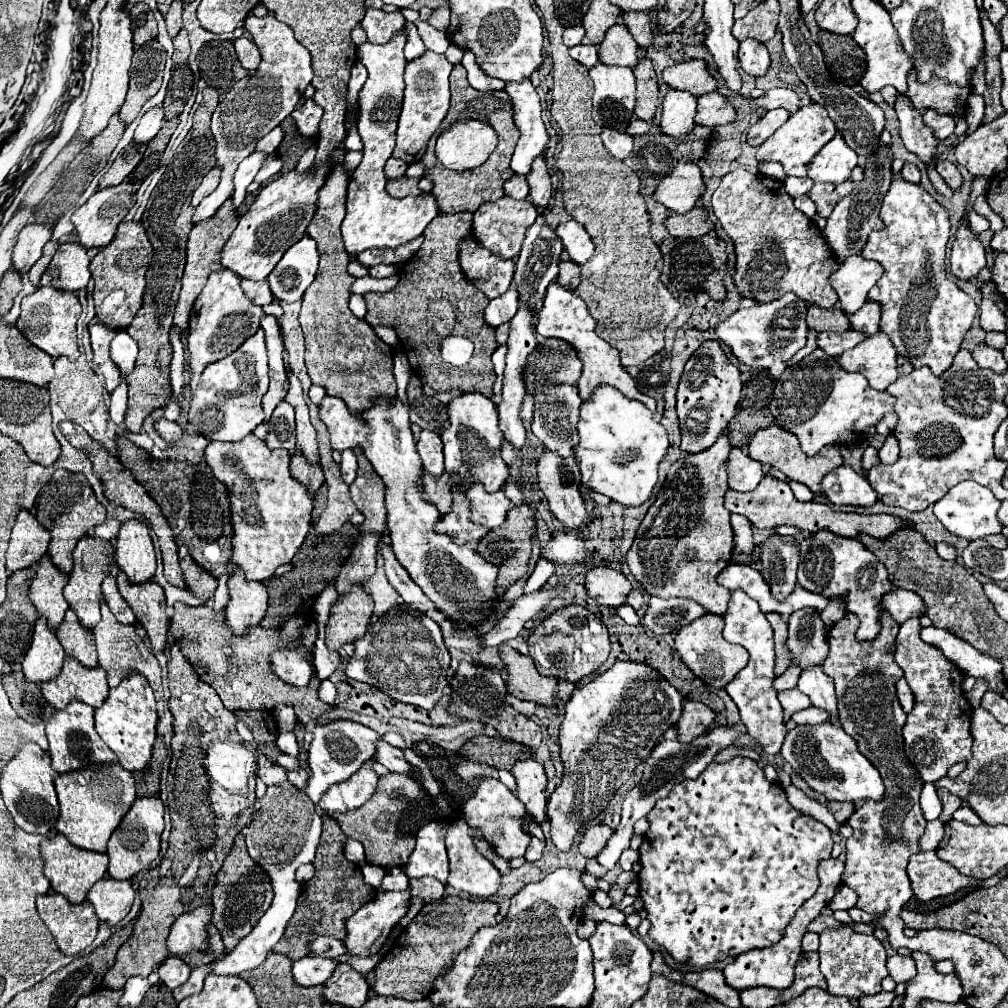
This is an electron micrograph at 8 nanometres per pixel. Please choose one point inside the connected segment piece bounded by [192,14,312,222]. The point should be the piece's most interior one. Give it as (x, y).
(259, 102)

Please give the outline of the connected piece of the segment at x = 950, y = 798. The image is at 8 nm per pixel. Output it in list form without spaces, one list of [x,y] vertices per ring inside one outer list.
[[[940,788],[938,790],[938,798],[940,798],[940,802],[942,802],[942,814],[940,814],[940,822],[948,822],[948,820],[952,820],[952,814],[954,814],[954,810],[958,810],[960,806],[962,806],[962,800],[958,798],[958,796],[954,796],[954,794],[950,794],[948,790],[944,790],[944,788]]]

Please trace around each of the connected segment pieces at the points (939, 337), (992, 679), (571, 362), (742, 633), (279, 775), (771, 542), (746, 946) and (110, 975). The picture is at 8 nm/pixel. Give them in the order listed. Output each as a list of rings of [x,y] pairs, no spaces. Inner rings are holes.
[[[892,174],[892,184],[884,196],[880,218],[884,220],[884,230],[872,232],[864,246],[862,256],[876,260],[884,266],[884,274],[878,284],[870,290],[868,300],[876,300],[882,304],[882,324],[880,330],[890,336],[894,342],[898,356],[906,356],[912,360],[914,368],[930,366],[930,370],[940,376],[960,350],[964,334],[972,326],[976,314],[976,302],[972,296],[962,292],[946,274],[946,242],[950,236],[950,220],[948,210],[938,204],[922,184],[912,184],[902,178],[902,174]]]
[[[925,627],[922,628],[920,636],[924,642],[934,642],[936,648],[944,650],[944,656],[952,658],[952,662],[956,662],[956,666],[960,666],[964,674],[974,678],[986,678],[990,684],[990,690],[1000,694],[1004,692],[1004,684],[996,680],[996,674],[1002,670],[1000,660],[976,650],[972,644],[968,644],[966,640],[958,638],[954,632],[944,628]]]
[[[536,346],[532,354],[526,358],[526,366],[522,372],[522,380],[526,384],[526,392],[532,394],[538,386],[558,386],[570,384],[576,386],[582,374],[582,360],[572,346],[566,350],[554,350]]]
[[[736,590],[732,592],[728,614],[724,616],[726,626],[724,626],[724,638],[730,643],[744,646],[749,653],[748,664],[726,684],[726,692],[730,698],[736,702],[742,724],[746,726],[746,732],[762,746],[764,754],[778,754],[780,746],[786,736],[786,726],[784,726],[784,714],[782,714],[782,704],[774,698],[768,698],[770,694],[774,696],[772,680],[774,676],[774,640],[772,640],[772,626],[766,620],[764,612],[760,610],[758,602],[748,598],[744,592]]]
[[[270,766],[270,768],[260,768],[256,776],[266,786],[272,786],[272,784],[282,784],[286,780],[286,770],[284,768],[278,768],[278,766]]]
[[[770,536],[762,544],[762,576],[768,582],[772,596],[784,600],[796,588],[796,568],[798,568],[798,550],[794,544],[780,542],[778,536]]]
[[[736,756],[730,762],[722,762],[722,764],[712,762],[700,774],[700,778],[684,780],[684,782],[676,784],[668,798],[656,802],[656,806],[648,814],[648,820],[650,820],[650,830],[646,832],[644,842],[642,842],[640,850],[638,850],[640,852],[640,866],[642,866],[640,872],[638,872],[638,884],[640,884],[640,894],[638,896],[642,898],[644,910],[648,914],[650,924],[652,924],[648,936],[658,946],[662,946],[676,962],[688,964],[688,966],[694,966],[694,968],[706,968],[706,966],[710,966],[714,962],[726,960],[730,956],[730,950],[732,950],[732,958],[734,958],[734,956],[738,956],[742,952],[748,952],[752,948],[766,948],[766,946],[776,944],[784,936],[784,928],[788,926],[788,922],[794,916],[794,912],[808,898],[814,896],[814,892],[816,892],[816,888],[820,884],[818,874],[816,874],[816,866],[818,866],[818,862],[822,858],[830,856],[830,850],[834,846],[830,830],[822,822],[818,822],[812,816],[806,816],[806,814],[794,810],[790,806],[790,802],[786,800],[784,788],[780,784],[776,784],[776,782],[768,782],[764,778],[762,768],[754,760],[742,758],[742,756]]]
[[[148,882],[140,890],[140,900],[142,900],[142,908],[140,908],[140,914],[134,922],[134,930],[132,930],[130,938],[120,946],[112,970],[108,970],[104,974],[104,986],[110,988],[110,990],[120,990],[124,986],[124,982],[132,976],[146,978],[156,964],[160,964],[164,958],[168,958],[170,954],[168,954],[168,950],[164,950],[164,942],[166,942],[170,924],[180,914],[184,914],[184,912],[196,908],[198,904],[202,904],[202,900],[180,898],[180,886],[178,884],[168,886],[168,884],[156,884],[156,882],[154,884]]]

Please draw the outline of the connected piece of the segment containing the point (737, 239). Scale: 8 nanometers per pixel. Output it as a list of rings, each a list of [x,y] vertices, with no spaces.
[[[736,168],[722,178],[712,194],[712,206],[718,222],[736,244],[734,284],[742,296],[770,302],[776,296],[794,292],[822,308],[832,308],[838,302],[838,294],[830,286],[830,274],[838,266],[836,256],[824,244],[822,230],[794,206],[782,182]]]

